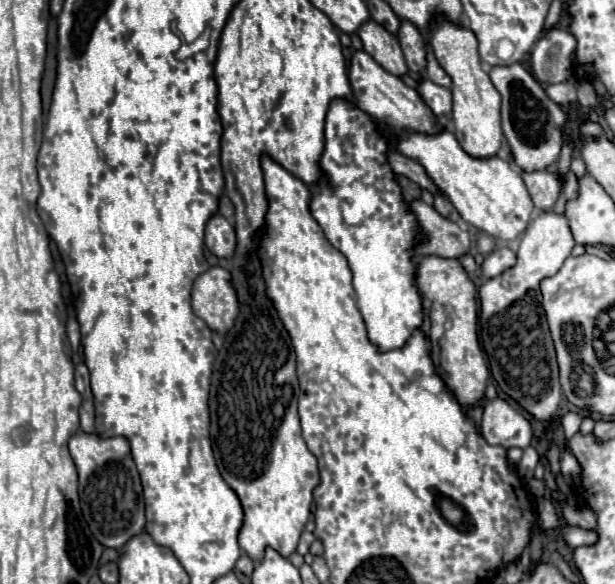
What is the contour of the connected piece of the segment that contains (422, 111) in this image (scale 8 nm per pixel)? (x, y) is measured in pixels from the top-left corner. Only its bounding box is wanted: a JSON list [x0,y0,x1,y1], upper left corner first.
[349,50,439,132]

